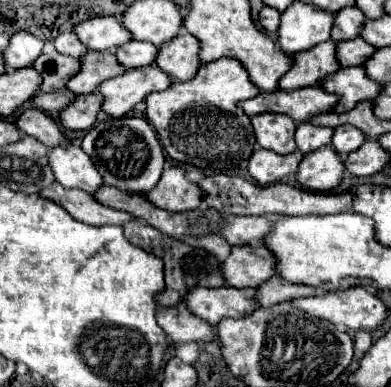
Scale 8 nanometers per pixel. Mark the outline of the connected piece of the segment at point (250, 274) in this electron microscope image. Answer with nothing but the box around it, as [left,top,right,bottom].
[220,245,276,287]

